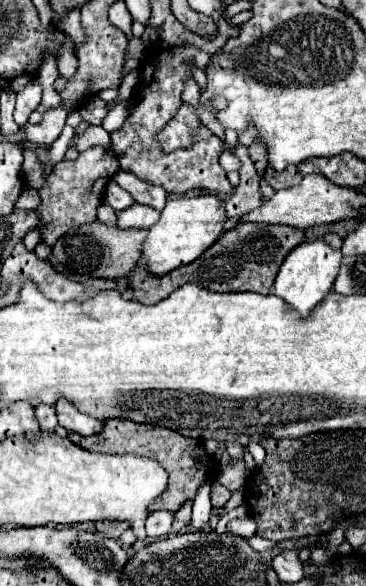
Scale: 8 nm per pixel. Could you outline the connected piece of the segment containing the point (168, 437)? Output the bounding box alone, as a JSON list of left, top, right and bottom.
[68,419,216,511]

